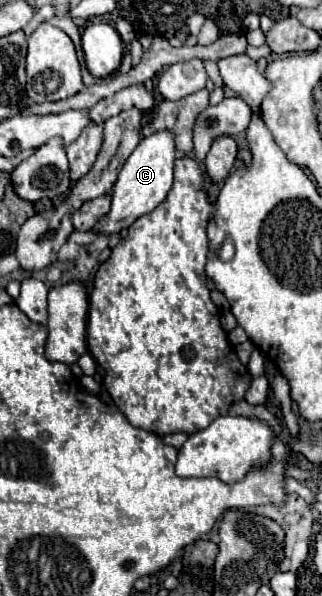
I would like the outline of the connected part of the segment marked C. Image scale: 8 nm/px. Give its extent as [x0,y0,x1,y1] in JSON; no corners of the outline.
[96,131,176,235]

